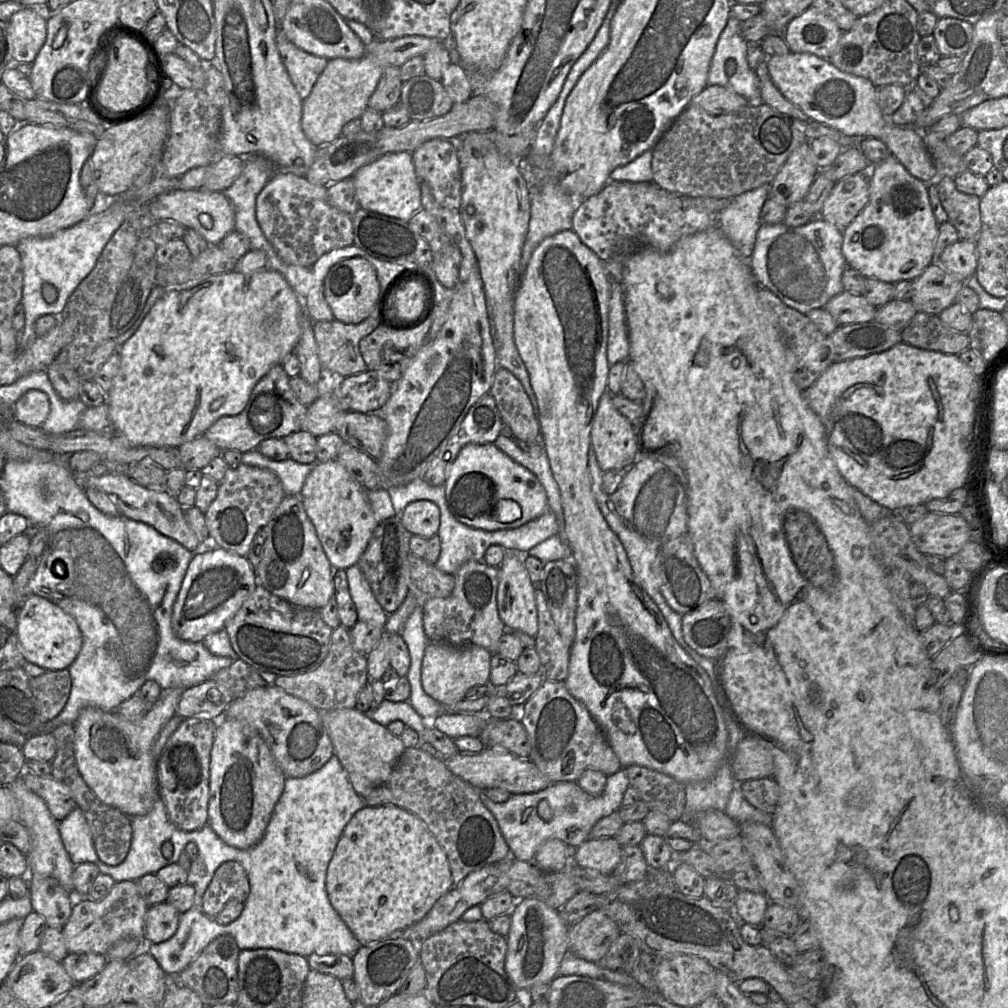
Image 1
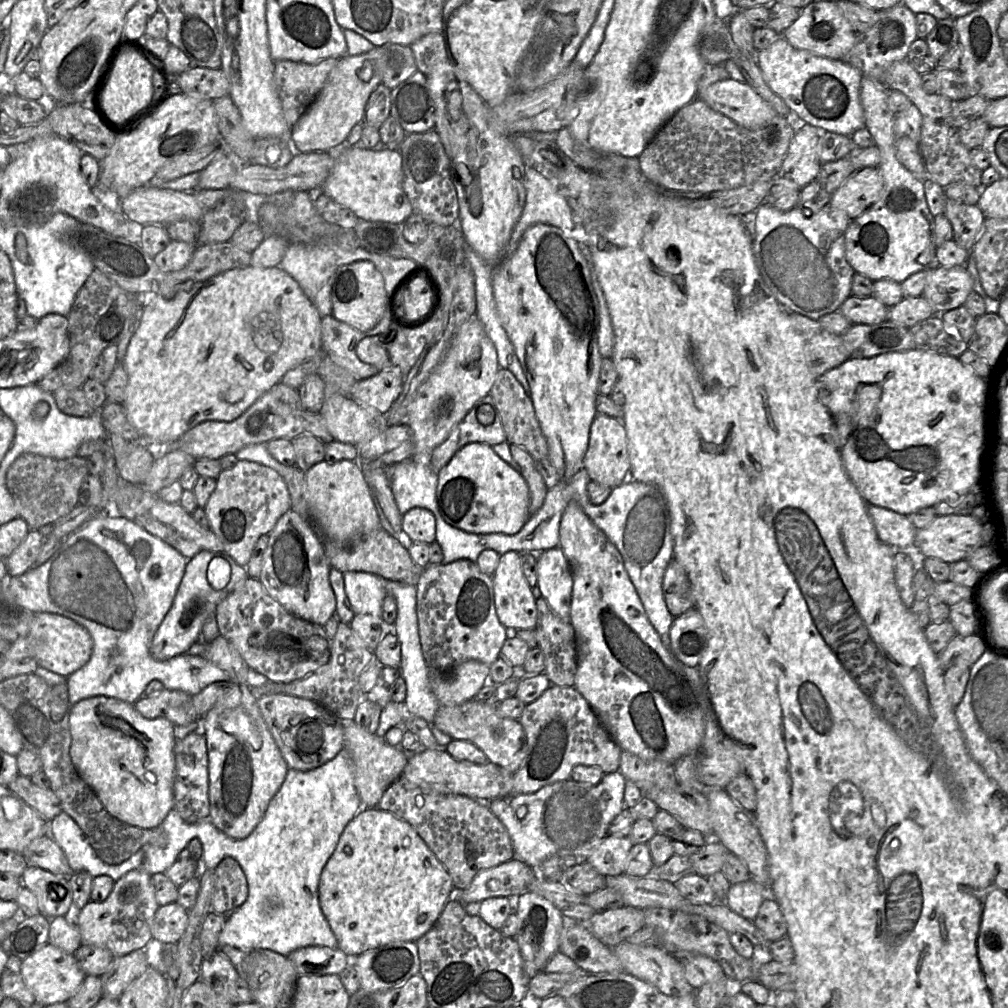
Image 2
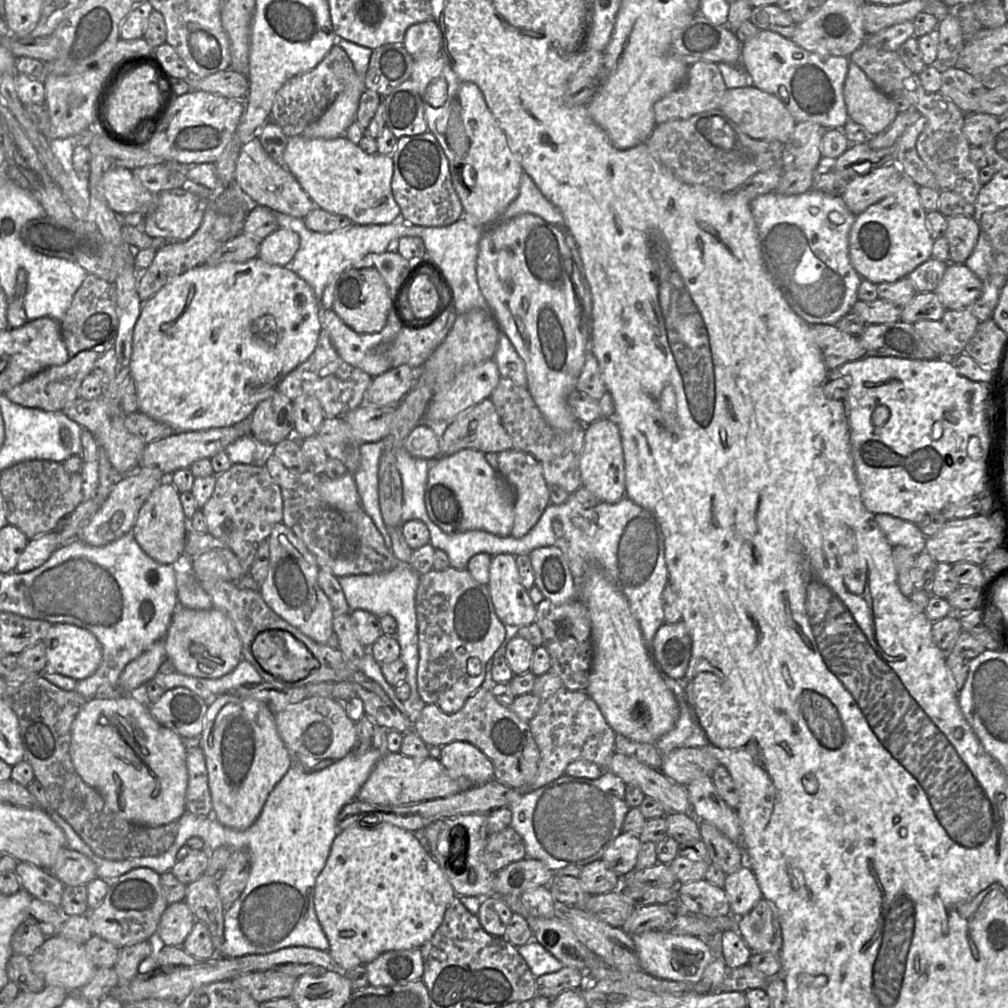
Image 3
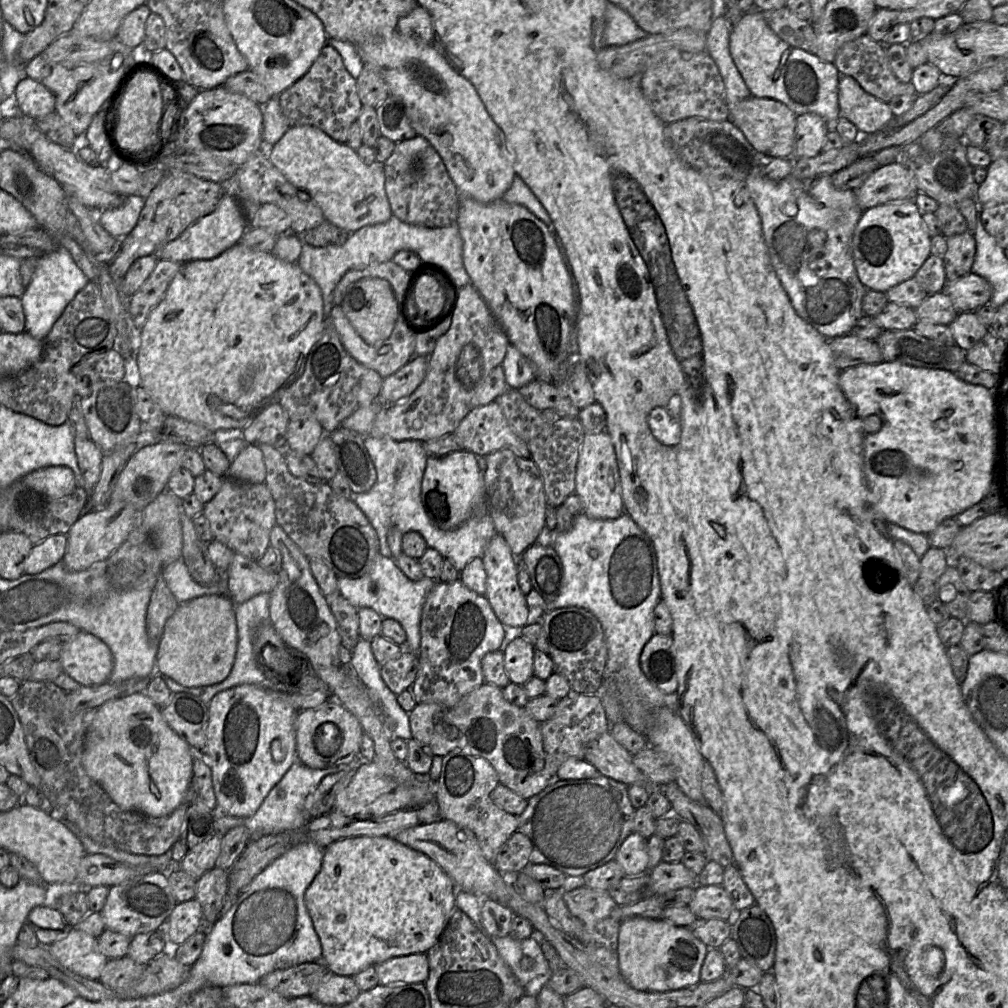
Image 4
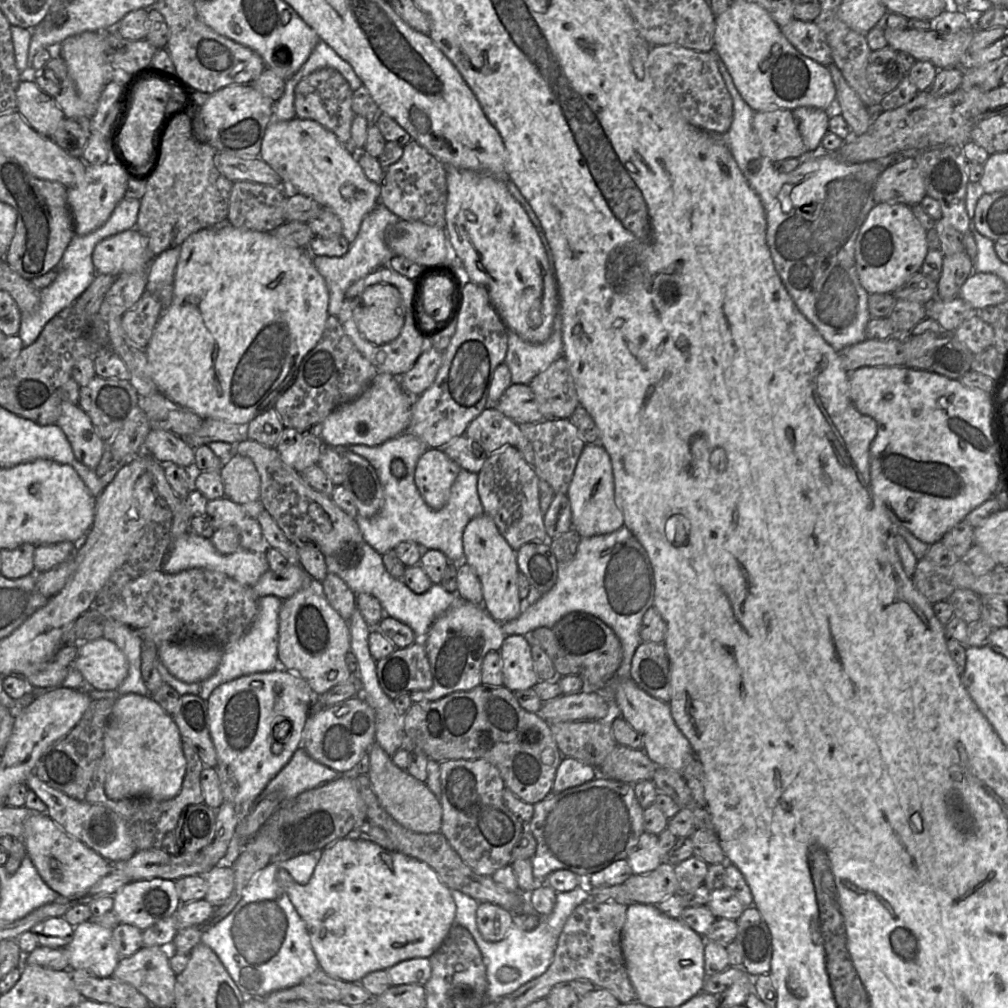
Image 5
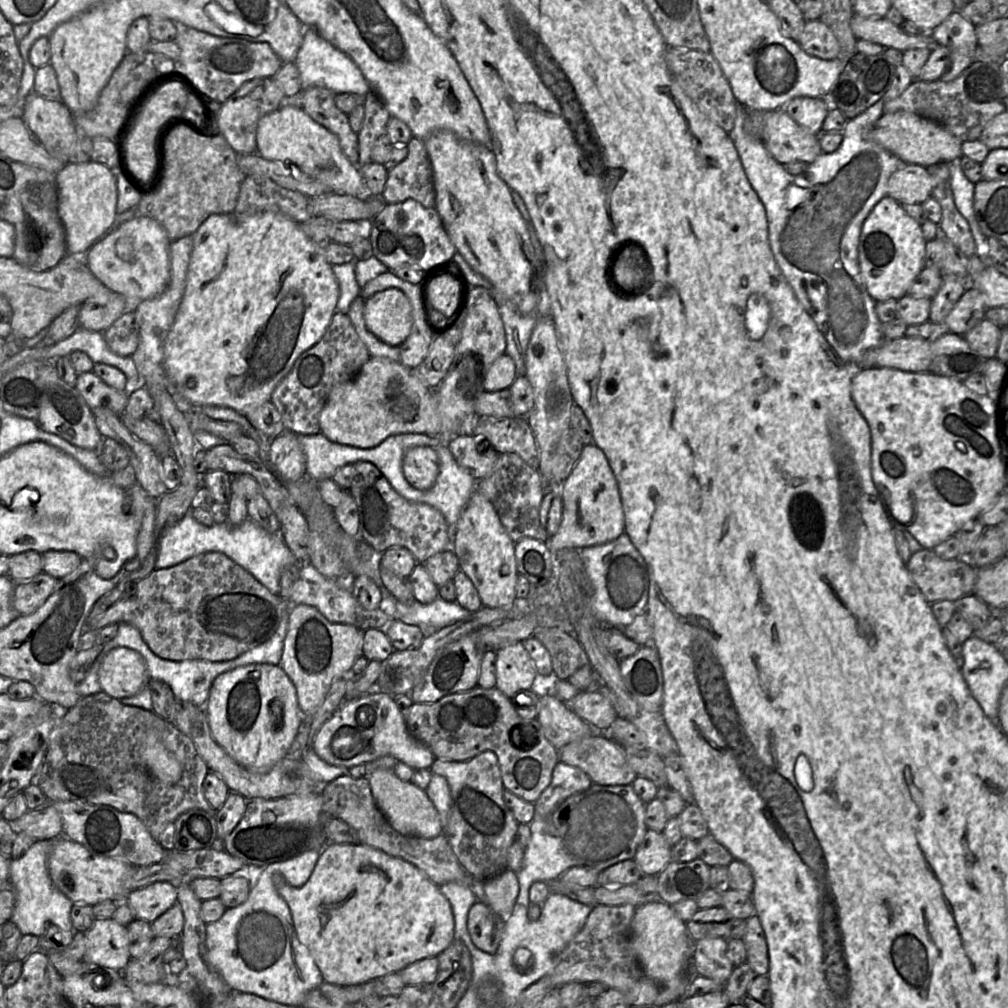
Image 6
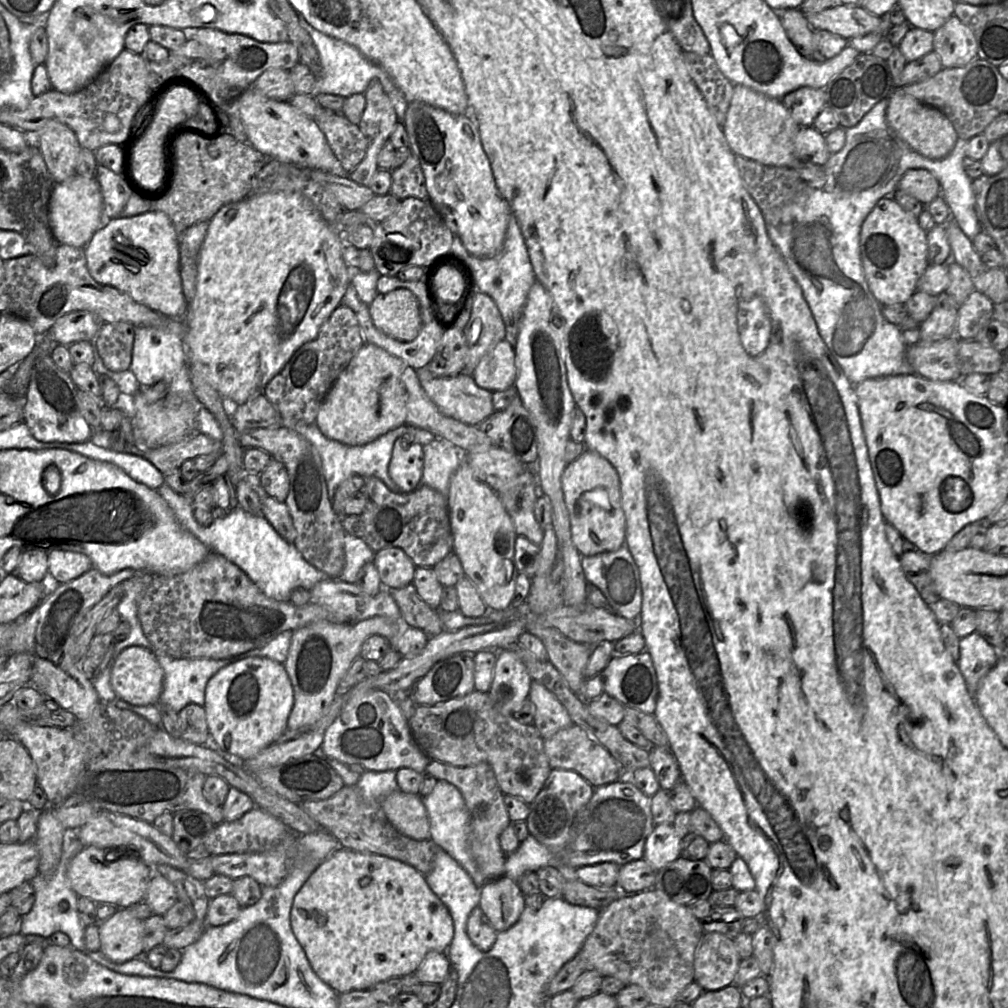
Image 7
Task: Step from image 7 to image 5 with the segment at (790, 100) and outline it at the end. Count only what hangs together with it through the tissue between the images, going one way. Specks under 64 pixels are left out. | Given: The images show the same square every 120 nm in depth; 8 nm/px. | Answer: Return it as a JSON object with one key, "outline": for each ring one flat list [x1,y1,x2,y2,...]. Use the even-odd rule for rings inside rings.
{"outline":[[803,106,793,109,792,115,808,152,822,151,822,139,829,132,829,111]]}

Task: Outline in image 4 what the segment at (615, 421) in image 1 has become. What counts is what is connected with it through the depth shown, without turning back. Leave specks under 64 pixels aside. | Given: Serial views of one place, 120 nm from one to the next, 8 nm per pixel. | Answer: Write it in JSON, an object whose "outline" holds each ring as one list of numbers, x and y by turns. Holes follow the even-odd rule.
{"outline":[[606,431,585,434,576,465,575,491,583,504,583,512,594,519,616,519,624,513,621,481,615,450]]}

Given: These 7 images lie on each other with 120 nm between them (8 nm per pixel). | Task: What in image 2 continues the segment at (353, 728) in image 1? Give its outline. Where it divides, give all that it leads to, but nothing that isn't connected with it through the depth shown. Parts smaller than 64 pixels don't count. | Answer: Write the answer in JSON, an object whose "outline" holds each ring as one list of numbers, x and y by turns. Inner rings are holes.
{"outline":[[353,721,344,723,344,749,347,749,354,766,354,782,363,808,377,807,388,786,399,779,410,753,400,746,388,744,383,737,369,733]]}

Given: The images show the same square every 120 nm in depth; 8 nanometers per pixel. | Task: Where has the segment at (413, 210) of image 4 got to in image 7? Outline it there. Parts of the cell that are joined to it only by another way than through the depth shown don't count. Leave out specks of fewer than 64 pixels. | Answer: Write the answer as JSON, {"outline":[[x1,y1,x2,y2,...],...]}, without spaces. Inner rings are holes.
{"outline":[[411,154,400,167,391,170,389,193,400,201,408,197,428,199,425,178,416,155]]}

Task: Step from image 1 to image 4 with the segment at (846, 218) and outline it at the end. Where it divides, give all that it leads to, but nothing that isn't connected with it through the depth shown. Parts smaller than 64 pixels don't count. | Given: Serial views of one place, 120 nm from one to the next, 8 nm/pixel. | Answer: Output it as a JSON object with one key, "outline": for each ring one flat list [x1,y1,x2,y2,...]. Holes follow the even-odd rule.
{"outline":[[898,162,879,167,853,191,864,211,889,202,914,199,918,193,913,173]]}

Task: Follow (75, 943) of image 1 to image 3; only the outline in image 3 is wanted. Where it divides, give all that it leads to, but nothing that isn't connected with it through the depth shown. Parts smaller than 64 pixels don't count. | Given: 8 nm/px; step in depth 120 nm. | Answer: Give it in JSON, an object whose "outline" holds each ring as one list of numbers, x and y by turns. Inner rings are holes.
{"outline":[[140,867,109,881,110,888,100,906,87,912,94,935,120,949,143,941,156,941,161,916,168,906,160,877,154,870]]}

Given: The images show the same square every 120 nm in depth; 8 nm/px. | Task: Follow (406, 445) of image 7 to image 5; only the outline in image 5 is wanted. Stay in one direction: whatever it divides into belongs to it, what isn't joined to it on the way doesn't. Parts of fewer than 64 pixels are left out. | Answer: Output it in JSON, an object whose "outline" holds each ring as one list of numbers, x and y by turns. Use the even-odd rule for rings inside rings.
{"outline":[[428,448,419,457,414,481,431,509,440,510,446,505,460,469,440,448]]}

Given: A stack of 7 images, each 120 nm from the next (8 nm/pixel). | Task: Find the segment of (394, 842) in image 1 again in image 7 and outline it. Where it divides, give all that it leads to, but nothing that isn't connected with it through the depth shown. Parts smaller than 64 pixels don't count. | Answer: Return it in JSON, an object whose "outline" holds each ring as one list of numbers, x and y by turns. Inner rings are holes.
{"outline":[[342,847,336,849,320,864,294,896,290,910,290,923,291,929,305,951,314,972,338,994,353,990,367,990,378,982,412,974,429,955,440,952,446,953,454,936,454,923,451,914,444,903,431,890,426,882,425,875,402,861,383,855,357,852]]}

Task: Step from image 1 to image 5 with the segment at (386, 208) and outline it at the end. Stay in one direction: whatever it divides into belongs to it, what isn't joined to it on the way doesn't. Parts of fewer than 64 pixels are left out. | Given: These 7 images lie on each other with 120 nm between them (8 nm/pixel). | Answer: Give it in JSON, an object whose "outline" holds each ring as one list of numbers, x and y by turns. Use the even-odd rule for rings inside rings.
{"outline":[[273,120,265,129,260,159,281,177,286,194,303,194,336,214,349,244,355,240,364,216,380,203,380,185,365,176,357,155,349,153,333,132,314,120]]}

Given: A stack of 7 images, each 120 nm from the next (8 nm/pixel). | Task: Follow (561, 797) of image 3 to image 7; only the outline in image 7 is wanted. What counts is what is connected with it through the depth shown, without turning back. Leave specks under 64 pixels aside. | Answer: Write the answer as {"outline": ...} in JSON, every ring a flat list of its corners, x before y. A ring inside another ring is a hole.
{"outline":[[626,773,619,781,594,788,590,801,575,815,571,826,571,840,566,847,552,852,535,837,529,835,512,853,506,854,504,876,514,880,527,871,551,866,581,866,613,862,619,866,644,857,648,836,654,830,651,797,645,795]]}

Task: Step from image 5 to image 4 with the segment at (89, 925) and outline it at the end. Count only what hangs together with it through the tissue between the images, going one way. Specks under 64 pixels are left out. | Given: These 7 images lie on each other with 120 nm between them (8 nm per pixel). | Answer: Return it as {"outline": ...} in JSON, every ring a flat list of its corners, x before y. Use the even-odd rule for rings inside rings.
{"outline":[[76,928,47,949,65,968,90,980,98,980,109,961,100,951,98,939]]}

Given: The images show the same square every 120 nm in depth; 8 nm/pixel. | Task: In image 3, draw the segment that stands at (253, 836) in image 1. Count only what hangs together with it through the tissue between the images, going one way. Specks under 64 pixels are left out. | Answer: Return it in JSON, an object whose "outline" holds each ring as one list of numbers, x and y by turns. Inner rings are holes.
{"outline":[[179,606,172,617,172,621,163,640,166,652,166,659,173,664,175,671,187,676,192,676,196,678,217,679,234,670,242,659,242,643,232,621,225,613,214,607,209,610,199,610],[230,693,219,695,208,703,199,746,205,755,212,816,229,828,248,829,260,816,269,794,292,767,289,752,277,729,275,713,263,702,250,697]]}

